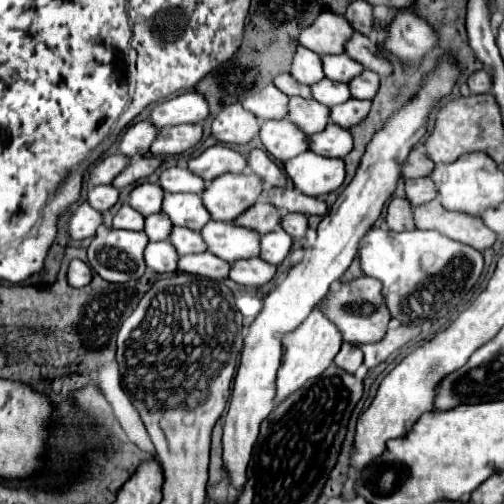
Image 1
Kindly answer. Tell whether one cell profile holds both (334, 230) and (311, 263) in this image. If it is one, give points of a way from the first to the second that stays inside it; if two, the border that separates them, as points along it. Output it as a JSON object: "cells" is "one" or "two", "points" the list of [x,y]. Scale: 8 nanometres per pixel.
{"cells":"one","points":[[322,257]]}

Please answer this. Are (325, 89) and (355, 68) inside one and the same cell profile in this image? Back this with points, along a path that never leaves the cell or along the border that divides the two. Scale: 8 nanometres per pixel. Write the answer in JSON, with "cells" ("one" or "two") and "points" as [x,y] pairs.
{"cells":"two","points":[[325,77],[328,77],[329,79],[332,79],[336,82],[348,84]]}

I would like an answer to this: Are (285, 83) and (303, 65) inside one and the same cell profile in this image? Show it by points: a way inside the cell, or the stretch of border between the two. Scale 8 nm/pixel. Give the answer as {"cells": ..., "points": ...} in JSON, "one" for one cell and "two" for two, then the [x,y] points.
{"cells":"two","points":[[290,73],[299,83],[310,86]]}

